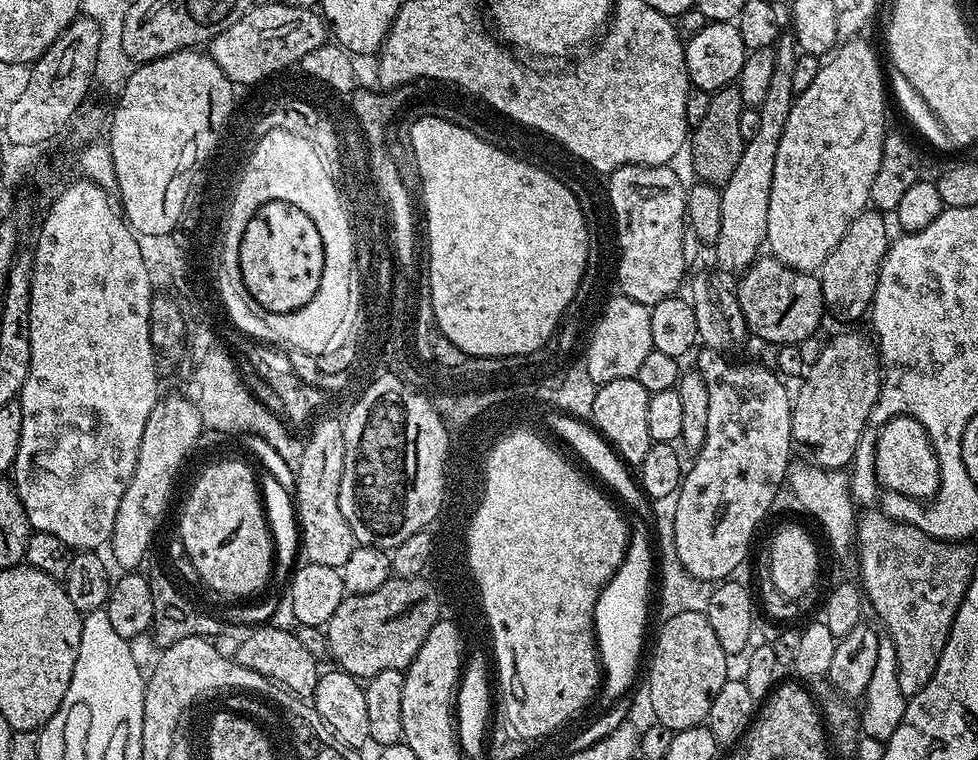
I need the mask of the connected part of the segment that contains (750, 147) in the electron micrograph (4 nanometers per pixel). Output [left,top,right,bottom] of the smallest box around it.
[714,38,798,268]

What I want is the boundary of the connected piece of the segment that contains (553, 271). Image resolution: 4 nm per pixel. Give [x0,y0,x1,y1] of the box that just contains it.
[409,116,587,357]

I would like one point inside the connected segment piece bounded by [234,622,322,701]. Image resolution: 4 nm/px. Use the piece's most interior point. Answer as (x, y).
(278, 655)

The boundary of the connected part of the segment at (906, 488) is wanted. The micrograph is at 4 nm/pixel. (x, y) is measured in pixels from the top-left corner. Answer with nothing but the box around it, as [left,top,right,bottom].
[873,416,940,500]

